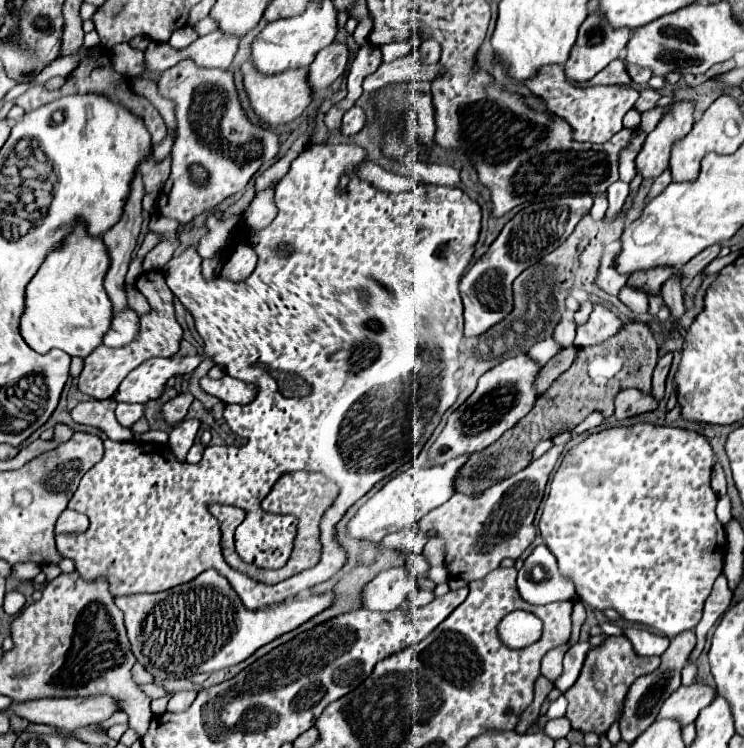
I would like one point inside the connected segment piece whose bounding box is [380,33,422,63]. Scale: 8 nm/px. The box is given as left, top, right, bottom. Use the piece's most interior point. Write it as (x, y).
(390, 52)

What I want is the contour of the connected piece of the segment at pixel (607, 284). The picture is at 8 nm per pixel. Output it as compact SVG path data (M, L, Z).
M612 243L604 249L604 255L602 255L602 261L600 261L600 269L598 269L598 277L596 277L596 285L606 291L608 295L616 297L620 293L620 289L626 285L628 277L616 273L616 267L614 267L614 257L616 253L620 251L620 243Z

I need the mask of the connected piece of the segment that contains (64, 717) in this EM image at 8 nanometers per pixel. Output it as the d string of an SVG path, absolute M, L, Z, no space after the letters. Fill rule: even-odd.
M92 695L92 697L74 697L74 699L64 699L64 697L62 699L36 699L28 703L14 703L10 705L10 709L16 715L26 717L30 723L44 723L62 731L76 731L80 727L96 725L96 723L106 721L114 713L122 711L120 703L110 695Z

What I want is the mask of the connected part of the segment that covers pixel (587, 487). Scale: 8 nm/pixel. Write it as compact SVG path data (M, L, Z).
M640 421L640 423L628 425L628 427L624 427L624 425L622 427L608 427L608 429L596 431L596 433L588 431L578 445L568 449L568 453L564 455L564 459L562 459L562 463L560 463L560 467L554 473L554 479L550 483L550 493L548 493L548 499L544 503L538 527L540 527L540 533L542 533L546 547L552 551L552 555L558 561L560 573L574 583L578 599L582 599L586 605L590 605L592 609L598 609L598 611L616 609L626 621L654 627L670 639L686 629L696 627L700 617L702 617L704 601L710 595L716 577L722 573L724 545L726 545L726 531L724 531L722 523L720 523L720 531L718 531L718 517L716 517L718 497L710 485L712 465L714 465L714 453L712 453L712 447L704 435L690 431L690 429L668 427L668 425L648 423L648 421Z

